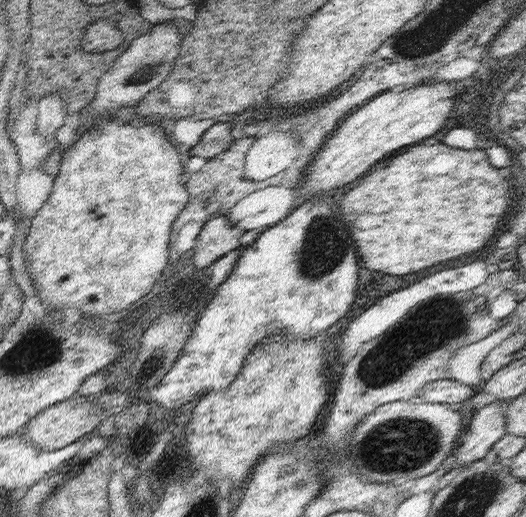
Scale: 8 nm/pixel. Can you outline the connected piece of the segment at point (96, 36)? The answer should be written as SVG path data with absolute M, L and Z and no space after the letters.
M98 19L86 28L86 33L82 40L82 49L91 53L104 53L115 50L122 43L123 38L122 32L117 27L117 22L109 23L106 19Z

